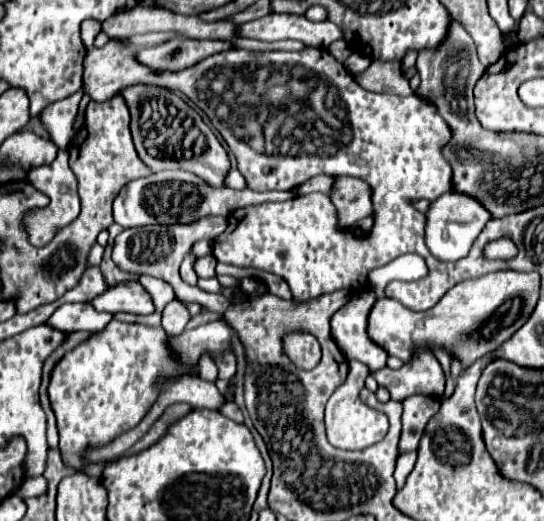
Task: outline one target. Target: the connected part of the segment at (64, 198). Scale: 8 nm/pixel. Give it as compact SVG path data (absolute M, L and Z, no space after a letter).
M59 150L57 158L47 164L47 166L39 166L39 168L33 168L29 170L27 174L27 180L39 188L41 192L45 192L51 202L44 208L37 208L27 211L23 218L23 224L25 224L25 230L27 230L27 236L29 240L33 242L33 246L45 246L47 242L53 240L53 236L59 232L59 228L71 224L77 216L79 216L79 196L77 196L77 180L75 180L75 174L71 174L71 168L67 164L67 150Z

